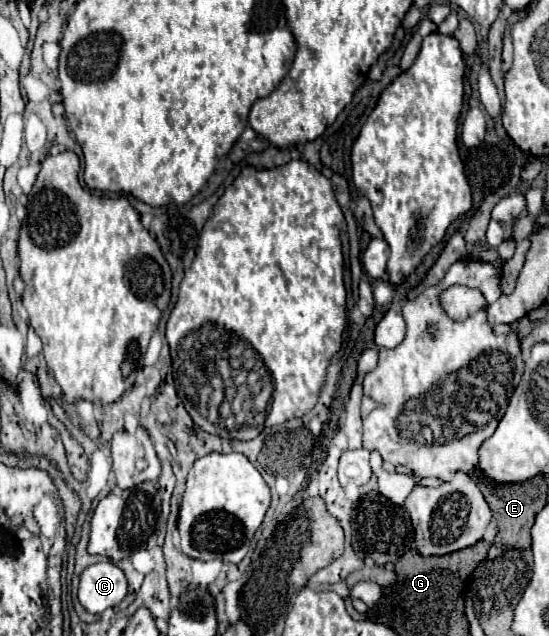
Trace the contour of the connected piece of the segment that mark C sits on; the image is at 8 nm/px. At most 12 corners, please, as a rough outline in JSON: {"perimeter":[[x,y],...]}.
{"perimeter":[[111,561],[81,573],[79,603],[101,615],[127,595]]}

